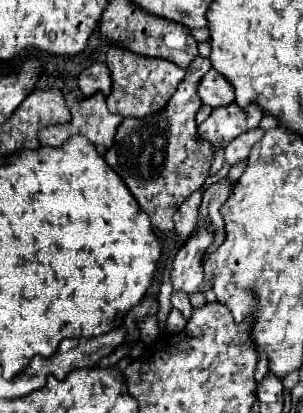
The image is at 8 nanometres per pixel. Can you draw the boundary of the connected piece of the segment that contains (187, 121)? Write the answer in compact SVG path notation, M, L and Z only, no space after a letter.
M205 57L193 59L183 83L177 87L167 105L143 119L125 117L117 129L113 147L105 153L105 161L125 181L141 205L141 211L149 215L151 227L161 233L169 233L173 229L173 215L179 205L209 177L213 149L205 139L197 139L195 115L201 109L197 85L211 67L211 61Z

